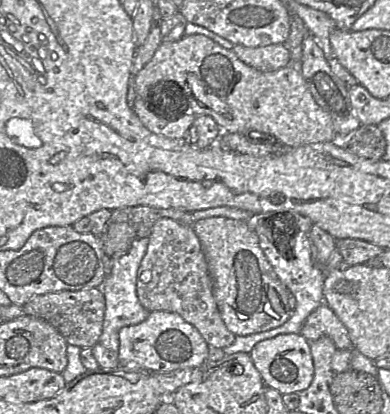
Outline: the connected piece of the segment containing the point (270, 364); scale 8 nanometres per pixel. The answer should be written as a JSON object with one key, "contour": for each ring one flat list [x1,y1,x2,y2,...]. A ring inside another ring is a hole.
{"contour":[[280,334,258,342,249,353,264,384,281,395,300,393,309,387,313,379,313,359,310,342,299,334]]}

